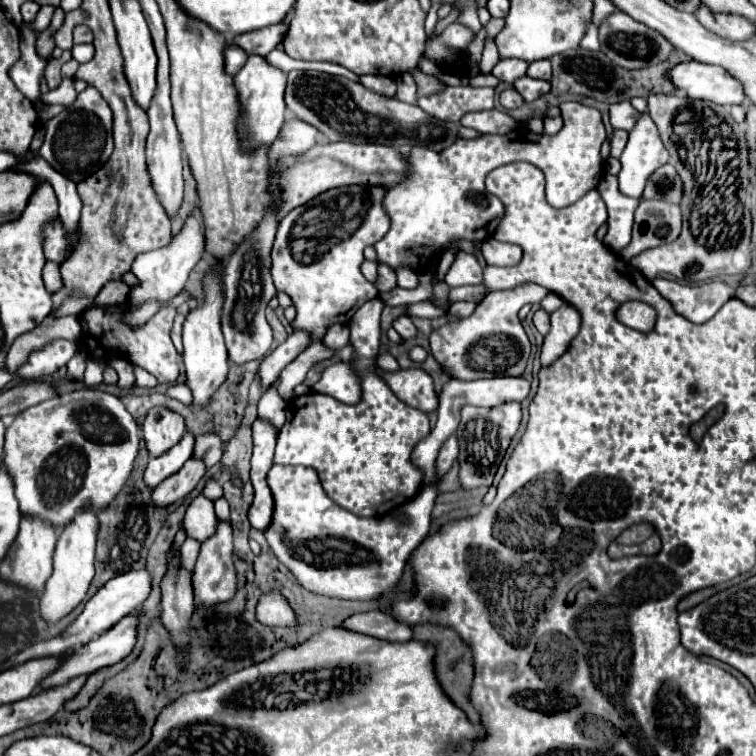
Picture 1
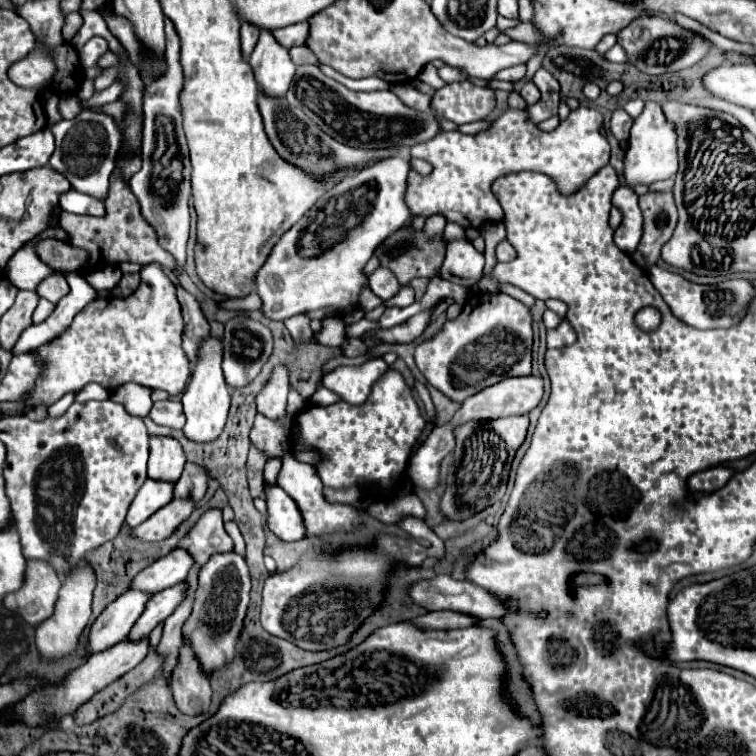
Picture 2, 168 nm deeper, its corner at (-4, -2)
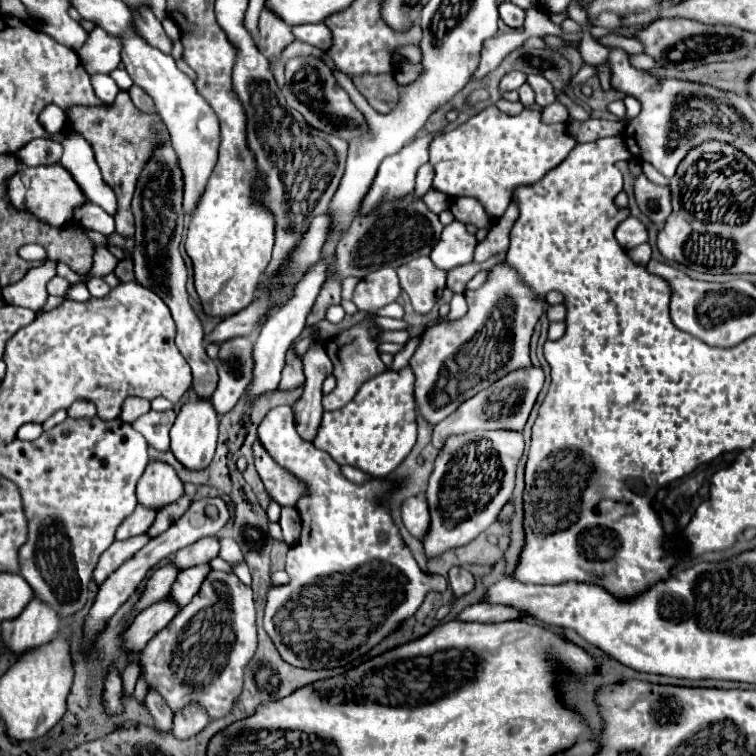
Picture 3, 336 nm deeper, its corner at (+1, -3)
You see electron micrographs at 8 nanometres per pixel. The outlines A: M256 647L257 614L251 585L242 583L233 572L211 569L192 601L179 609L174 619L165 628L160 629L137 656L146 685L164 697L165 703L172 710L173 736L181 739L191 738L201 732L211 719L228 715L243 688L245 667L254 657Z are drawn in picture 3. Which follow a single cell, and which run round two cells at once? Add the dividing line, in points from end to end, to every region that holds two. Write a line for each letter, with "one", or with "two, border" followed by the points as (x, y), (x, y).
A: two, border (173, 713), (194, 701), (200, 704), (210, 719)

